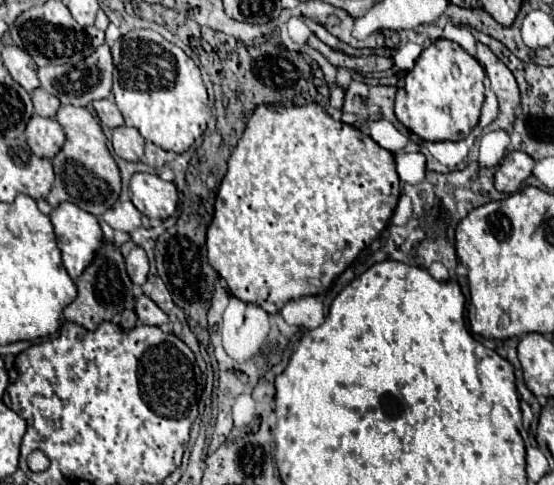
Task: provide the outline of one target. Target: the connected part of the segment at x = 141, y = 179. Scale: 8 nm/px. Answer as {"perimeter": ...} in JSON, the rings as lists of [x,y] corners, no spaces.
{"perimeter":[[[135,173],[129,185],[133,205],[147,217],[167,219],[177,209],[177,187],[151,173]]]}

